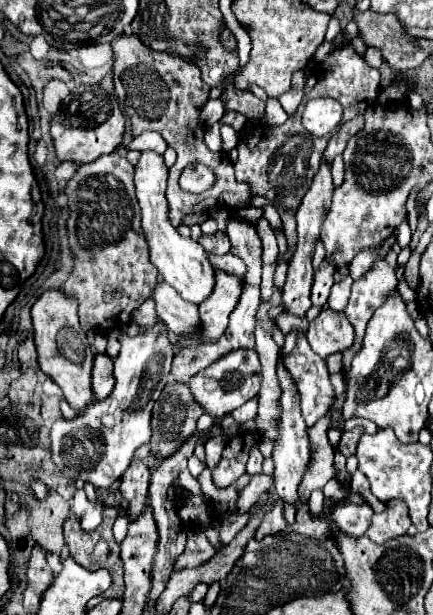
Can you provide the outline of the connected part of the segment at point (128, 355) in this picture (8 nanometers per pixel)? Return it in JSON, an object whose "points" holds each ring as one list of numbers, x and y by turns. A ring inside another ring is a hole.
{"points":[[157,325,145,329,137,337,119,331,121,351,115,359,115,387,107,399,89,403,73,419,59,417,51,427,51,461,59,465,65,477,109,489,129,467,133,451,151,439,151,409,159,399,171,371,173,345,167,339,167,329],[77,423,81,431,77,431]]}

